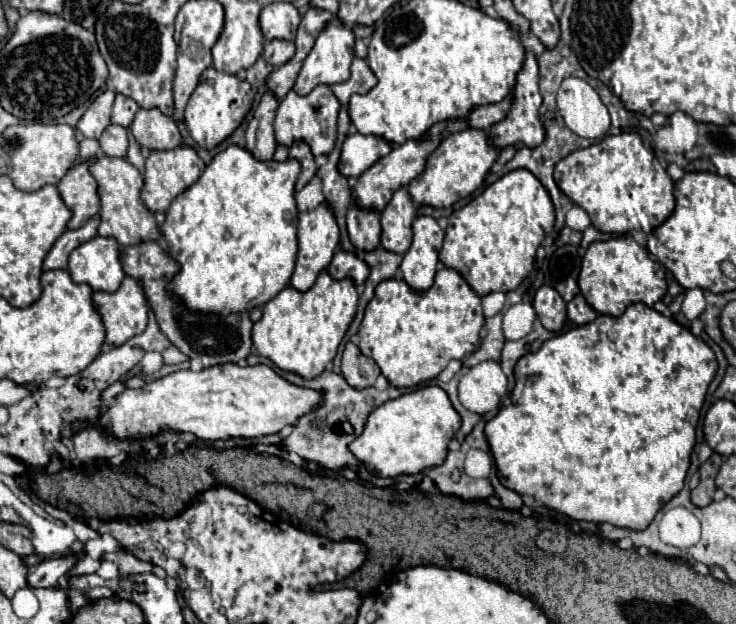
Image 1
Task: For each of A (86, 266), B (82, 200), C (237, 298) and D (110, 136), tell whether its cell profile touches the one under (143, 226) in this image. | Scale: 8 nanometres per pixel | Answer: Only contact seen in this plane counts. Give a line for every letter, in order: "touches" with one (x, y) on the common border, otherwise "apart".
A: touches (112, 237)
B: touches (96, 183)
C: touches (160, 232)
D: touches (112, 156)

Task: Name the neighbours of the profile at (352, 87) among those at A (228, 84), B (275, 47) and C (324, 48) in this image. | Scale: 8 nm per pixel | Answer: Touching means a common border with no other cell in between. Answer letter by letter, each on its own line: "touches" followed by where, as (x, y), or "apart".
A: apart
B: apart
C: touches (348, 76)

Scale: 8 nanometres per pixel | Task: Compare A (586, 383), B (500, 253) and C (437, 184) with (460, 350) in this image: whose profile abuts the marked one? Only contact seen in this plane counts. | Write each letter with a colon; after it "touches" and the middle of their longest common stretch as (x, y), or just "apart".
A: apart
B: touches (465, 280)
C: apart

